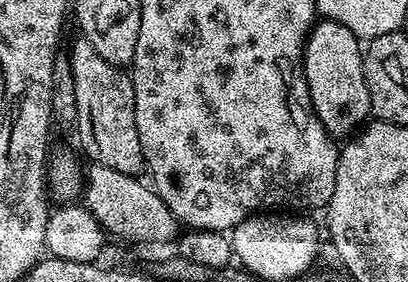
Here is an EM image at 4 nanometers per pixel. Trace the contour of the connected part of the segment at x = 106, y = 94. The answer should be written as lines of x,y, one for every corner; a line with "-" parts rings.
82,39
69,49
76,83
76,119
79,129
79,141
85,152
91,156
90,160
96,165
113,167
113,171
121,171
121,175
139,177
145,169
141,139
137,139
137,123
135,122
135,85
130,76
120,66
110,65
93,47

